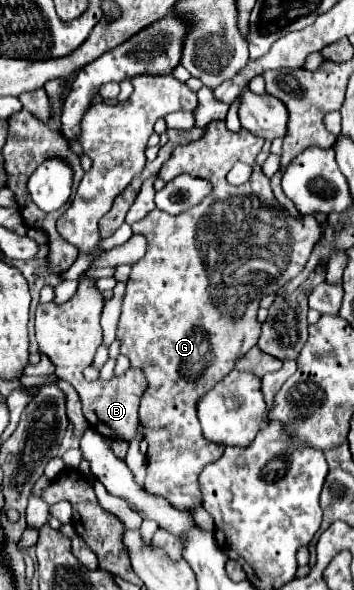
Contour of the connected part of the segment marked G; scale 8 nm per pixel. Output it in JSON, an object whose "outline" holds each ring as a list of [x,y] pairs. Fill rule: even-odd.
{"outline":[[[211,121],[205,137],[187,145],[179,145],[158,174],[166,183],[182,173],[207,179],[213,187],[211,193],[199,205],[181,215],[151,211],[145,219],[131,225],[133,233],[139,233],[147,239],[147,253],[131,267],[123,311],[117,325],[117,337],[123,341],[121,353],[127,355],[131,365],[139,367],[149,381],[149,389],[145,391],[139,407],[143,439],[149,443],[145,491],[165,497],[175,509],[187,513],[201,505],[199,473],[207,463],[217,461],[225,451],[225,445],[207,441],[203,437],[197,419],[197,401],[201,395],[211,391],[217,381],[221,381],[235,367],[235,361],[257,343],[261,335],[261,323],[257,321],[261,297],[277,293],[277,289],[303,271],[313,245],[321,235],[321,225],[315,221],[315,217],[301,215],[301,219],[295,219],[275,199],[271,181],[255,163],[261,147],[263,141],[251,135],[247,129],[231,133],[225,127],[225,121]],[[237,161],[253,167],[251,179],[239,187],[227,183],[227,173]]]}

